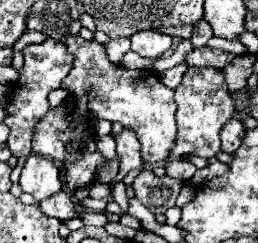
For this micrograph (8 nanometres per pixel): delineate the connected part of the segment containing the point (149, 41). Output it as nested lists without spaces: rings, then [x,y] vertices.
[[[158,30],[136,32],[130,40],[132,40],[132,50],[146,58],[158,58],[164,50],[172,46],[172,36],[162,34]]]

